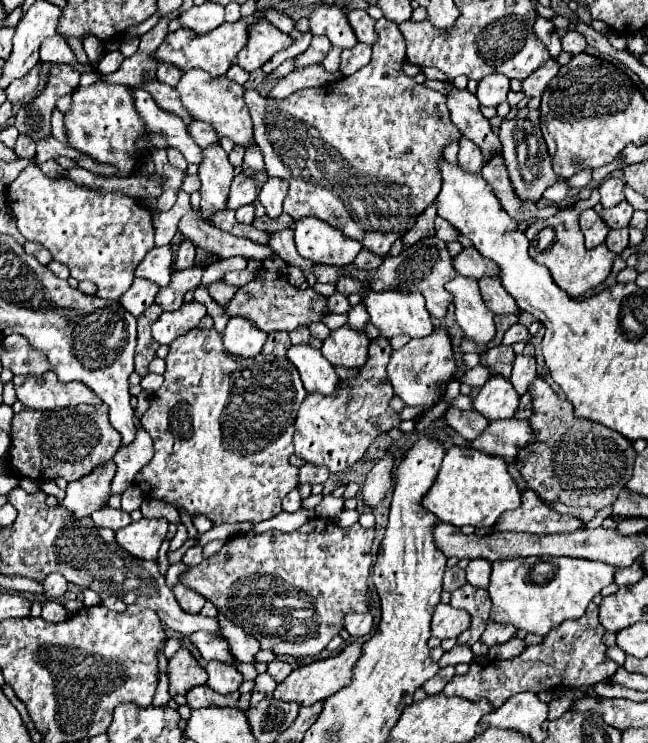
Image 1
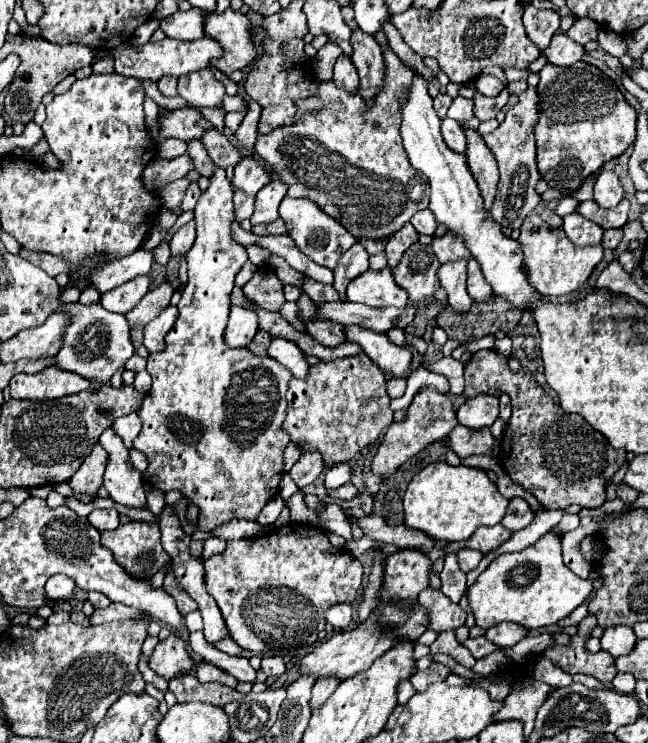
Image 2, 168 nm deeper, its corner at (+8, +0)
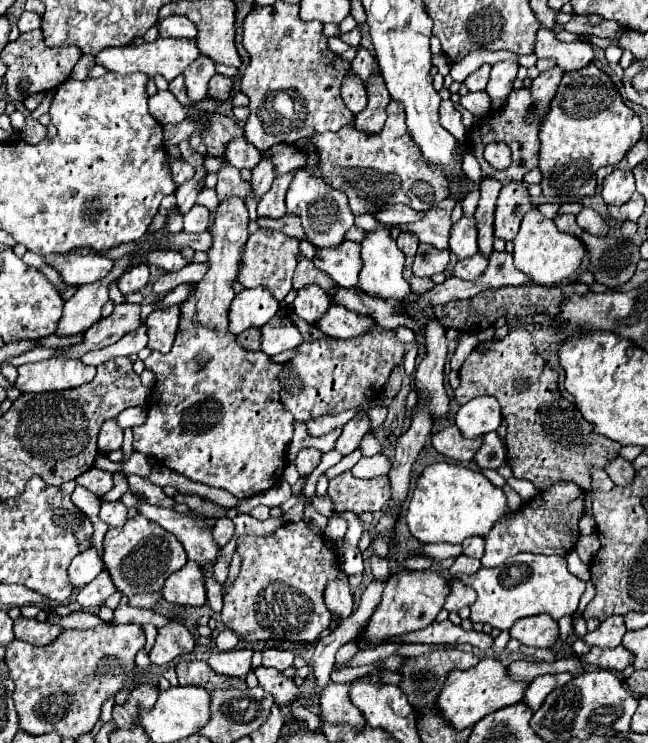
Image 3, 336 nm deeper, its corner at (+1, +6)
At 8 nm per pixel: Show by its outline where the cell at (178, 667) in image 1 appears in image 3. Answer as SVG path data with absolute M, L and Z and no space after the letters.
M171 621L163 629L159 629L157 641L149 653L149 659L155 665L167 665L177 657L189 655L195 649L195 639L187 631L185 625Z

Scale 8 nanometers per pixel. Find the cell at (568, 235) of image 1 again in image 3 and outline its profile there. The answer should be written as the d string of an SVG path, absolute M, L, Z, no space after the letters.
M533 209L523 217L521 229L513 239L513 243L515 243L515 251L513 251L515 267L521 269L533 283L545 287L559 285L565 279L573 277L579 271L583 257L587 255L587 249L579 237L559 233L553 219L547 219L539 209Z

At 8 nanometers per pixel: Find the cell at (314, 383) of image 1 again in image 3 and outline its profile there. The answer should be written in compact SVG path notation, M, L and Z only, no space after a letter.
M279 311L269 323L261 329L261 345L263 353L267 355L279 355L283 351L293 351L303 343L301 333L289 319L287 311Z

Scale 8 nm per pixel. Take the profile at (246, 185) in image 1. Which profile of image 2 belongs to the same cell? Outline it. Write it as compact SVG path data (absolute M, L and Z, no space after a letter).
M246 157L234 169L232 185L248 195L256 195L264 185L270 183L270 171L254 157Z

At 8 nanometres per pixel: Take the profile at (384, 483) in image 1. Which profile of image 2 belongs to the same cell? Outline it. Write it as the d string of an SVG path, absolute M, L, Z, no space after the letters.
M422 387L416 395L412 405L406 411L404 421L400 423L392 423L388 427L388 433L384 435L384 441L378 447L378 453L372 461L372 473L380 475L380 477L390 477L394 475L394 471L408 461L410 457L414 457L418 451L422 451L426 445L434 443L434 441L442 441L448 437L448 433L456 427L456 415L452 409L452 403L446 395L442 395L440 391L436 391L434 387Z

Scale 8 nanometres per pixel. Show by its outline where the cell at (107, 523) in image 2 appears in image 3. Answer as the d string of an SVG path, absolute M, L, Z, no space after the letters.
M103 501L99 519L109 527L123 527L127 521L127 507L121 501Z

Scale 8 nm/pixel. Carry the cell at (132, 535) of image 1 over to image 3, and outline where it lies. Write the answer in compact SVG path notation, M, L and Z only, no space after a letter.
M141 515L127 519L123 527L111 527L105 535L103 547L105 547L103 553L105 569L109 571L115 587L129 597L135 593L161 591L165 579L187 563L187 553L183 551L179 539L175 539L175 535L163 531L163 527L147 521Z

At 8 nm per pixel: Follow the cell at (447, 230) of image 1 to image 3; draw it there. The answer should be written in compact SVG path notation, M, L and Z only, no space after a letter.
M393 205L393 207L385 207L375 217L387 225L401 225L401 223L415 223L415 221L423 219L423 215L425 215L423 211L415 211L405 205Z

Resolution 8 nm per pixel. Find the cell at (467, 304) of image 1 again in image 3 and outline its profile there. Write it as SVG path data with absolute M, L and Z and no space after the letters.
M461 217L457 223L453 223L451 239L449 239L449 249L457 257L457 261L469 259L471 255L475 255L479 251L475 219Z

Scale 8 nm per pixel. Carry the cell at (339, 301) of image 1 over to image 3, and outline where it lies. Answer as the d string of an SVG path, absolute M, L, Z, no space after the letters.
M345 241L337 249L317 249L315 267L325 271L337 285L355 287L359 269L363 267L361 247L355 241Z

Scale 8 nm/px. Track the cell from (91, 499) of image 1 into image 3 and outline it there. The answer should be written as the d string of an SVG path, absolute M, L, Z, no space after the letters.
M115 419L105 421L99 433L99 453L107 453L107 451L119 451L123 445L123 431L117 427Z

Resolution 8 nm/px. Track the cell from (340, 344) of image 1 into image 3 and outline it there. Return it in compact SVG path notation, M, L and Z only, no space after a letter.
M307 285L297 291L297 297L293 301L293 311L307 323L315 325L321 319L321 315L325 315L329 305L331 305L329 297L321 287Z

